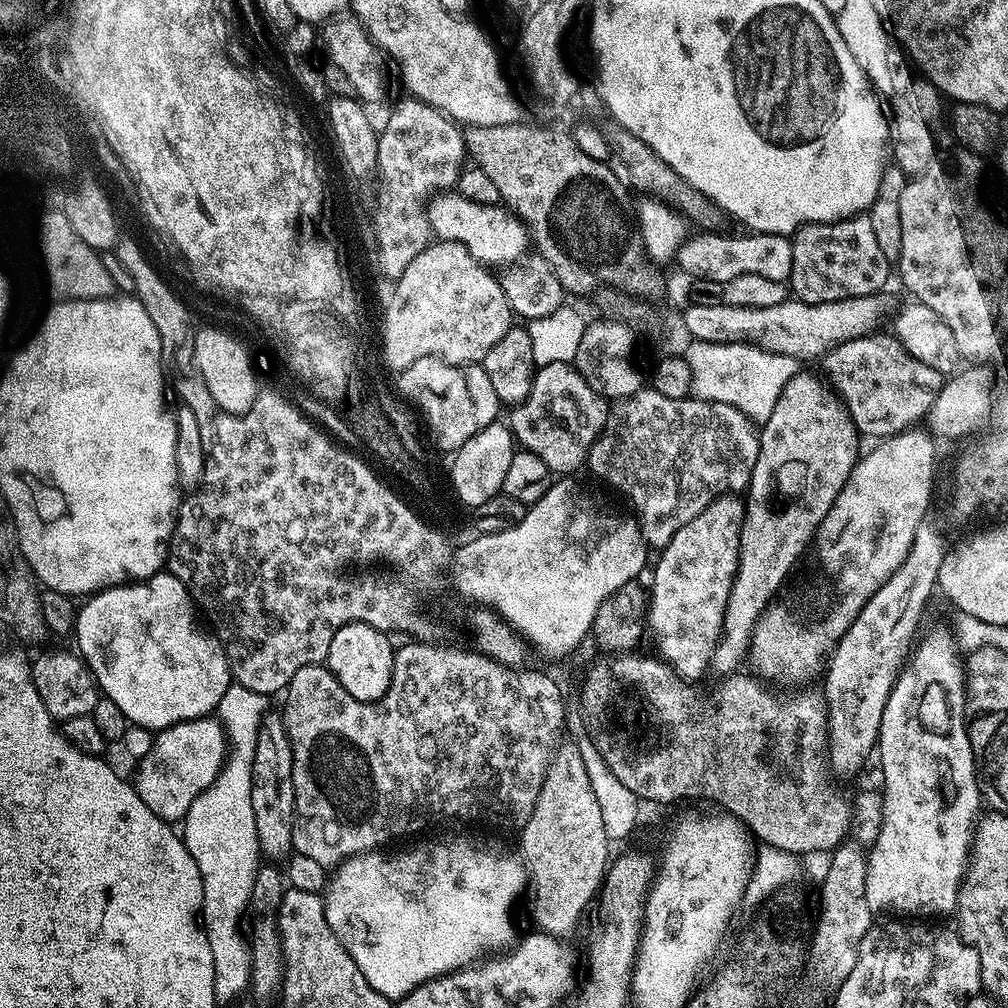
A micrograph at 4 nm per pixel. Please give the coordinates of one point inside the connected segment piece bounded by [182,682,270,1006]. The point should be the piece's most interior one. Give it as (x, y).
(219, 830)

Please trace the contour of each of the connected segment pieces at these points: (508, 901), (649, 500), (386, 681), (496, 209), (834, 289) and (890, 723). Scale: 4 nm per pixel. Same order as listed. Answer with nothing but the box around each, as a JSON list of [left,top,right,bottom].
[[324,840,526,1000],[586,386,760,549],[326,624,394,702],[430,194,530,264],[790,214,890,304],[866,628,982,918]]

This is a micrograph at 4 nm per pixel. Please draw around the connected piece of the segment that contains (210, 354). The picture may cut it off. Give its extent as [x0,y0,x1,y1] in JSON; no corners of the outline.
[192,327,258,416]

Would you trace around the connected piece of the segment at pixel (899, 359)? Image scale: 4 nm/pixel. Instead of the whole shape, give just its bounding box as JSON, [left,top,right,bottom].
[822,335,946,438]

